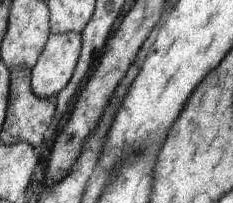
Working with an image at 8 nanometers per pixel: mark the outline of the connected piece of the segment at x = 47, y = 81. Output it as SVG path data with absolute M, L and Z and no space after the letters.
M50 33L31 69L31 90L39 98L55 98L70 81L81 49L82 36L79 33Z

